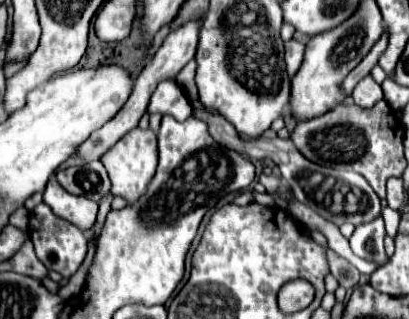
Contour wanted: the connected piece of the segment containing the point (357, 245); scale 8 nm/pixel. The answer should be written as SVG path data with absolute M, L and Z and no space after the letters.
M380 214L374 220L356 226L354 234L350 236L350 246L354 254L366 260L376 260L378 264L384 264L386 262L384 238L386 238L386 228L384 228L384 218Z

